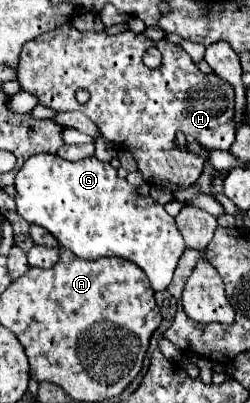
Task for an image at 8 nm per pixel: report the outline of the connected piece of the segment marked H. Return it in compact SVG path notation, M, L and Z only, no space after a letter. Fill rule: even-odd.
M64 22L56 30L50 30L44 36L24 44L16 80L22 92L30 92L38 98L40 106L48 106L56 114L70 110L86 114L98 126L104 138L122 150L132 152L146 184L158 190L166 188L176 192L192 186L202 174L208 150L230 150L234 144L234 88L220 76L202 74L178 44L170 44L166 40L152 42L144 34L134 34L130 30L116 36L106 32L80 32L70 22ZM148 48L158 48L162 52L162 64L156 70L150 70L142 62ZM78 90L90 92L90 100L86 104L76 100Z

